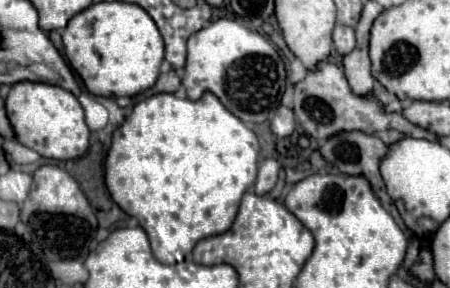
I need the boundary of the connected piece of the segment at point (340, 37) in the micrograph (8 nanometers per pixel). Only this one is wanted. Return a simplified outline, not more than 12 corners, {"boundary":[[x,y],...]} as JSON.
{"boundary":[[337,24],[333,46],[341,56],[355,48],[355,30]]}

